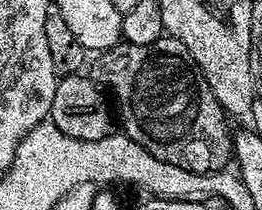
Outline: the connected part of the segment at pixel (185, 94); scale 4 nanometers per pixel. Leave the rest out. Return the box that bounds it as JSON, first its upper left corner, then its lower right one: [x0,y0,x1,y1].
[99,36,234,174]

